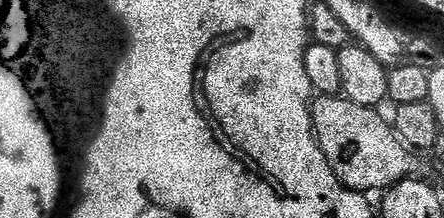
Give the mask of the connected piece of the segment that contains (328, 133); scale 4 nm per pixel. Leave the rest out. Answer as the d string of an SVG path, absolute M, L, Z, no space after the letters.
M342 95L338 97L319 97L311 105L311 123L315 130L315 137L319 141L319 146L329 163L329 167L333 167L333 171L341 184L350 189L358 189L364 195L370 194L370 189L386 191L391 186L396 185L398 181L412 176L412 154L407 146L396 137L394 128L388 122L386 125L377 114L378 112L375 109L361 107Z

